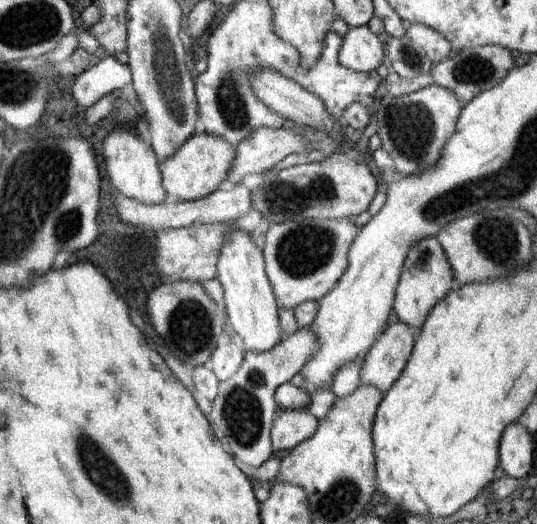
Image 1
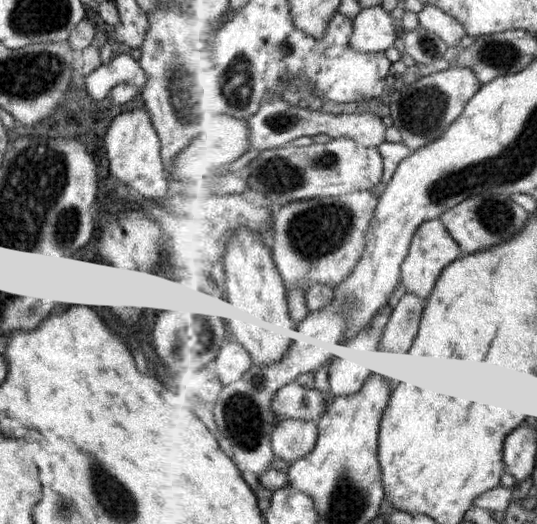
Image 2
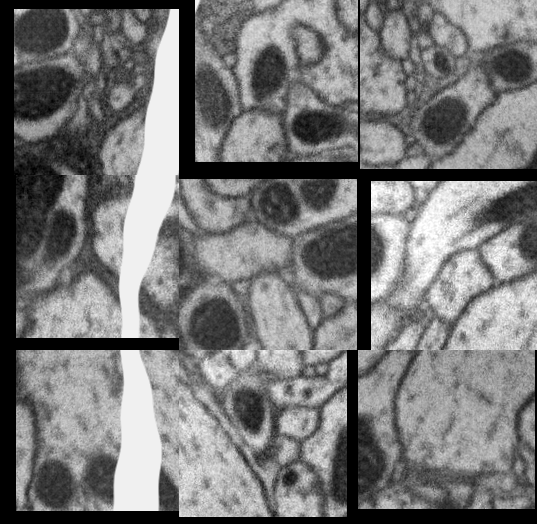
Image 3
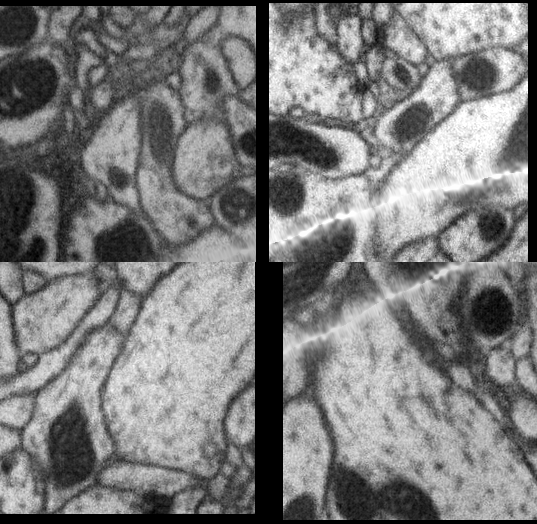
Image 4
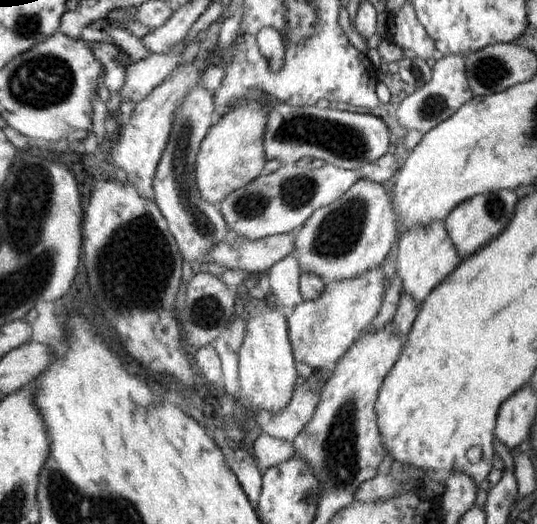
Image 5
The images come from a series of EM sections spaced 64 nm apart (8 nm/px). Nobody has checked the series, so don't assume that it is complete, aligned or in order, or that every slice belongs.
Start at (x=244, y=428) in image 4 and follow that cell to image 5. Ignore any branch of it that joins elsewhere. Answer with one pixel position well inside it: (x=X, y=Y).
(x=515, y=421)

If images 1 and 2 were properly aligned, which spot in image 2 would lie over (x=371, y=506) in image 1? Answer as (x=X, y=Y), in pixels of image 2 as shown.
(x=375, y=520)

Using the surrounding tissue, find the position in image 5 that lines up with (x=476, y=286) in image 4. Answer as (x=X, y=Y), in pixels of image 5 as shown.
(x=184, y=294)

